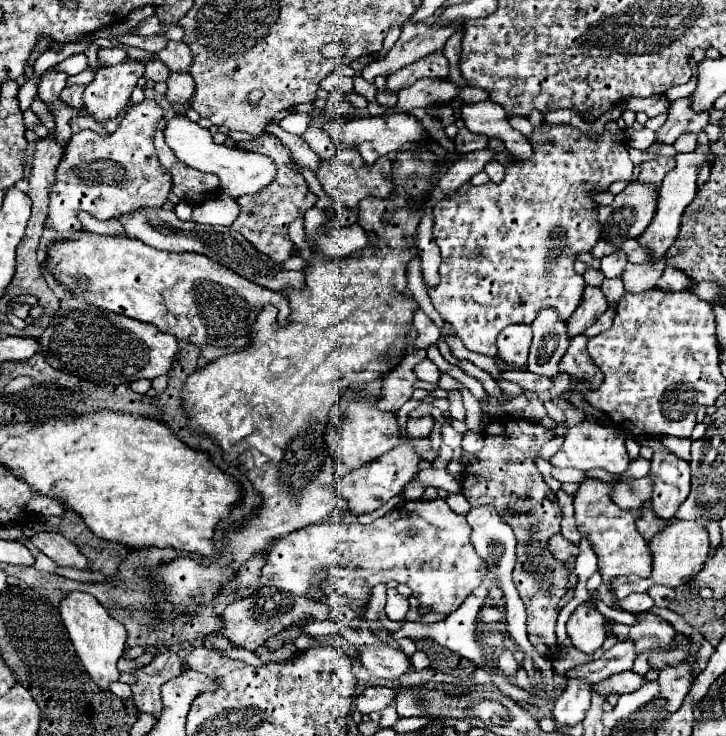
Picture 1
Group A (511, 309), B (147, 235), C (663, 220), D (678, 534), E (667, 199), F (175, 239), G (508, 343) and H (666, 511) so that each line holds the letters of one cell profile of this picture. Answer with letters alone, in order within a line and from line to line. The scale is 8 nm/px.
A
B F
C E
D
G
H

